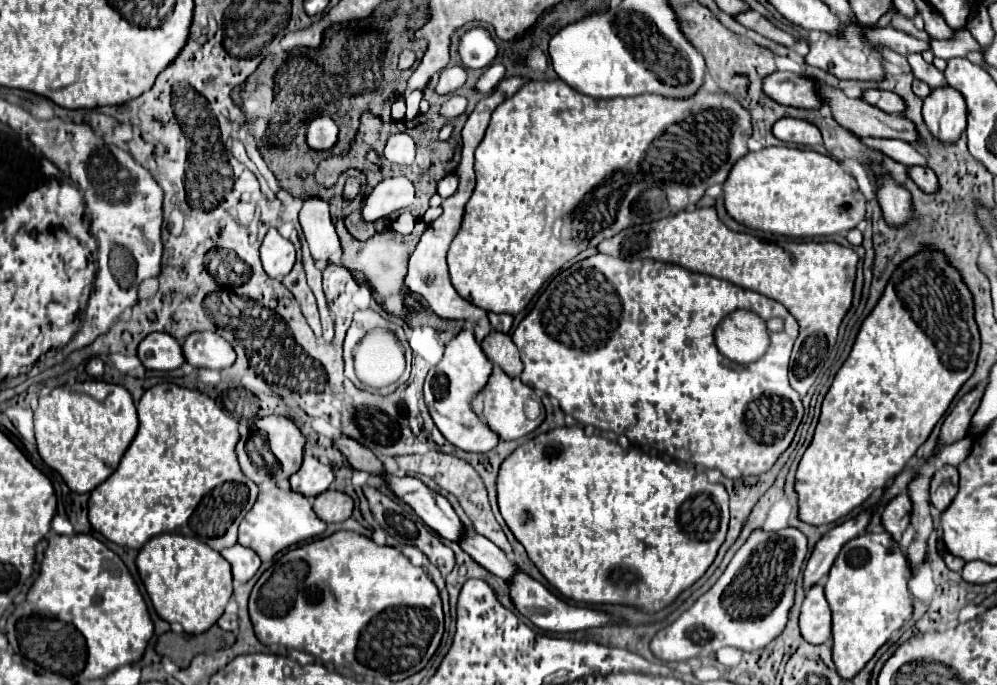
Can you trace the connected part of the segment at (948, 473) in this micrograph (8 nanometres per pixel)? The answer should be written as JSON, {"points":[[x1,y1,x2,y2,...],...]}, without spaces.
{"points":[[940,466,932,478,930,486,930,502,940,512,946,510,956,496,958,490,958,468,954,466]]}

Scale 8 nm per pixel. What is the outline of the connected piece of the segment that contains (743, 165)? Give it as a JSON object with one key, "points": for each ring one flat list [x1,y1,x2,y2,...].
{"points":[[764,148,750,152,724,182,728,214,752,228,788,238,812,238,848,232,866,216,866,198,856,180,830,156,800,148]]}

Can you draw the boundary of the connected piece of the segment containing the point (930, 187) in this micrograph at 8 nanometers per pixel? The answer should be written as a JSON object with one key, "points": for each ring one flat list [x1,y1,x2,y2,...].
{"points":[[912,166,908,168,912,174,912,180,926,192,926,194,934,194,938,192,938,178,930,168,920,168,920,166]]}

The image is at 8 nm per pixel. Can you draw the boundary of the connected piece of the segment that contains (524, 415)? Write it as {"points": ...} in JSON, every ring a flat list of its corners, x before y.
{"points":[[494,366,486,386,482,388,484,396,484,418,490,430,498,434,500,440,518,440,532,430,536,430,542,420,544,420,544,407,542,403,534,397,534,390,526,386,520,378,508,376,504,370]]}

